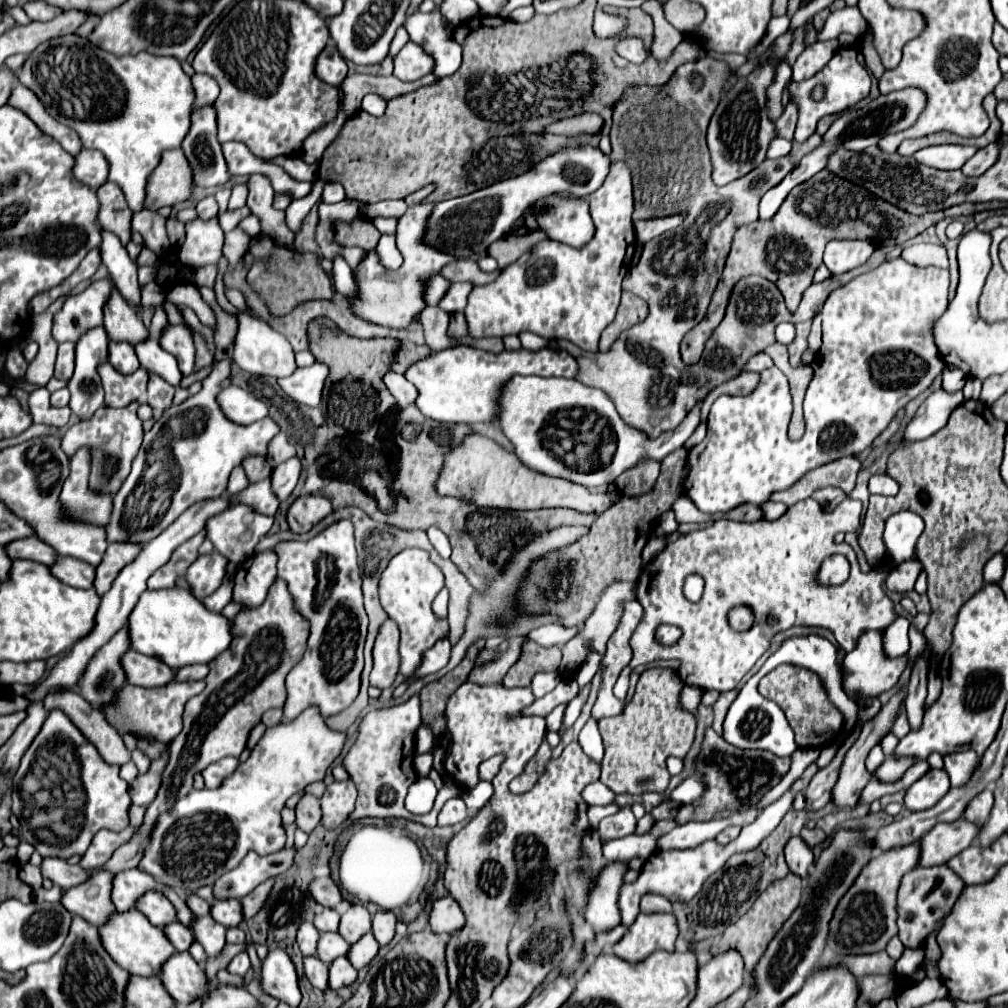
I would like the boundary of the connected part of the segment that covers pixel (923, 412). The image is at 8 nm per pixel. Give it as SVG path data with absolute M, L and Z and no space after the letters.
M938 389L938 391L930 393L928 399L918 407L912 421L908 423L908 427L904 431L904 437L908 441L920 441L920 439L926 439L926 437L934 435L936 431L940 431L946 425L950 413L962 401L964 401L962 391L948 393L944 389Z

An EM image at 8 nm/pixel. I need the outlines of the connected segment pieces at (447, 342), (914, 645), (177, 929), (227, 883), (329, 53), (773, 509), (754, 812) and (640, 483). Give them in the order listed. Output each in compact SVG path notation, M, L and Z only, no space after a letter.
M426 307L422 311L422 325L424 325L424 335L426 335L426 345L432 351L442 351L442 349L458 345L448 335L448 323L450 323L450 315L444 313L440 307Z
M910 627L910 659L914 661L918 657L918 653L922 655L926 649L926 639L920 631L916 631L916 627Z
M180 923L166 925L164 935L166 935L166 939L174 945L174 949L176 949L176 951L188 951L188 947L190 947L190 945L192 945L192 941L194 941L192 931L190 931L190 929L186 929L186 927L184 927L184 925L180 925Z
M284 847L272 855L258 855L250 851L236 869L224 873L214 883L214 899L242 899L254 887L270 877L276 877L290 869L296 855L296 847Z
M332 41L322 49L320 57L316 59L314 69L316 69L318 79L322 79L322 81L326 81L328 85L334 85L334 87L338 87L348 73L346 61L342 59L342 55L338 53L338 49Z
M768 501L766 503L766 509L764 509L764 517L766 519L778 519L778 515L782 515L788 507L784 503L774 503L774 501Z
M750 809L746 813L738 813L738 815L726 817L726 819L712 819L712 821L704 821L704 823L690 821L686 825L676 825L670 833L666 833L658 839L658 847L660 849L680 849L680 847L700 845L706 839L714 839L722 829L726 829L730 825L738 825L738 827L748 825L760 813L762 813L762 809Z
M642 461L642 465L636 465L618 477L614 485L622 495L644 495L650 491L650 487L654 487L660 474L660 465L658 461Z

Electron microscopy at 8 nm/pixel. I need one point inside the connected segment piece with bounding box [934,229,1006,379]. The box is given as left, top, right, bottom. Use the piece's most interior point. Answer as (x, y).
(963, 339)

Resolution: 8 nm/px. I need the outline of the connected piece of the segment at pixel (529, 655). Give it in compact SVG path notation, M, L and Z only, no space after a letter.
M526 639L522 645L522 669L518 669L518 683L512 683L512 687L530 685L534 673L538 671L556 671L560 667L560 659L562 651L558 645L540 647L538 643Z

